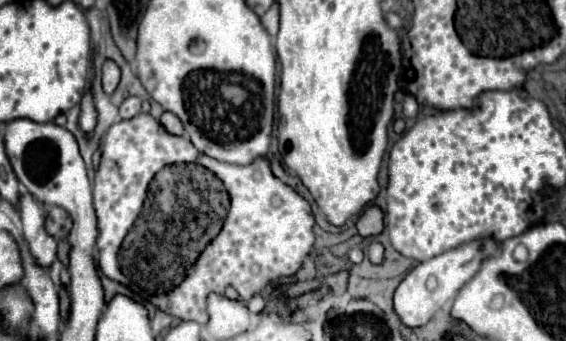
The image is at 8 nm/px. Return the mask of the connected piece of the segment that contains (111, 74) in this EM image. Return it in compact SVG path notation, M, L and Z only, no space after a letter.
M106 60L102 66L102 86L106 94L112 94L120 82L120 70L112 60Z

